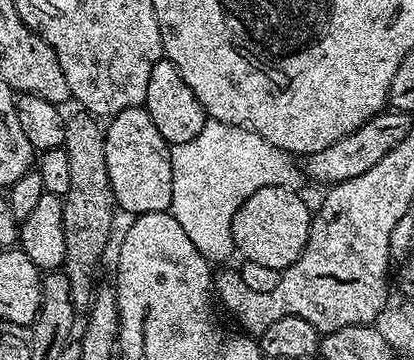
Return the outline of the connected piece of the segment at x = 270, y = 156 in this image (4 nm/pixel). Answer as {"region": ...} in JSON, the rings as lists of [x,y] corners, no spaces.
{"region":[[[209,119],[192,141],[172,144],[169,211],[205,259],[217,264],[234,258],[235,213],[251,193],[264,187],[300,188],[303,171],[293,163],[294,156],[259,137],[257,131]]]}

